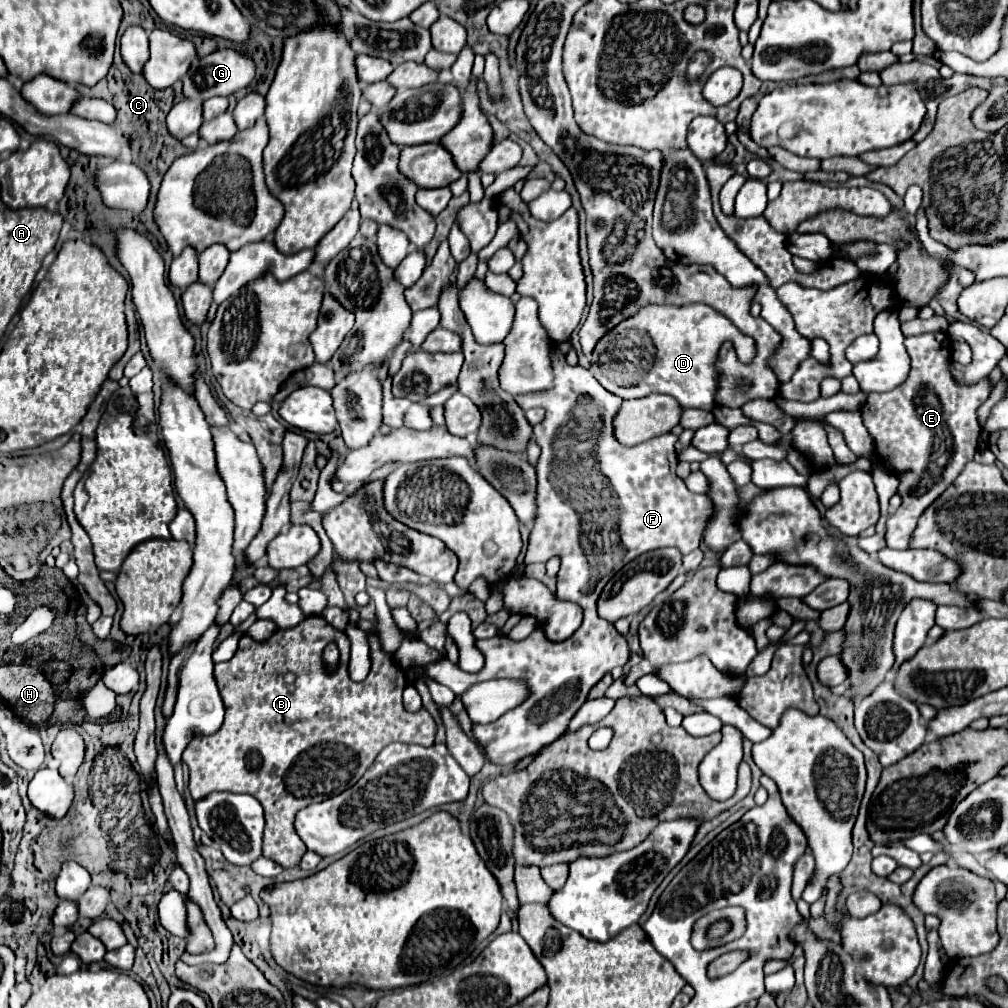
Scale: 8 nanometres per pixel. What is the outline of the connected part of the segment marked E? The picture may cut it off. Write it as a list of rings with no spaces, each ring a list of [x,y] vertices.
[[[943,331],[906,337],[904,346],[912,359],[908,381],[904,381],[902,385],[898,385],[888,393],[874,393],[872,397],[866,399],[866,403],[860,409],[862,421],[870,437],[874,439],[874,453],[878,461],[890,465],[892,473],[900,481],[898,495],[902,497],[902,505],[894,513],[890,513],[886,521],[886,545],[890,549],[908,549],[910,533],[914,531],[920,513],[960,475],[964,465],[974,459],[974,453],[978,449],[980,425],[976,421],[974,411],[988,399],[992,391],[992,381],[990,377],[984,377],[974,385],[958,385],[958,381],[954,381],[950,373],[950,339],[948,338],[948,334]]]

